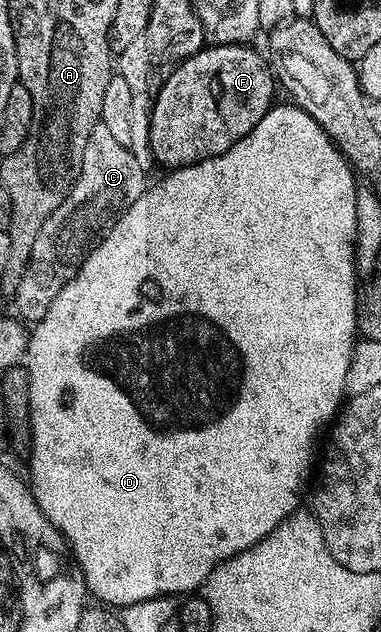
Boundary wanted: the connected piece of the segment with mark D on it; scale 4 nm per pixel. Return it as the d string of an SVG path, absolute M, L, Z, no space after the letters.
M274 104L255 123L255 127L235 147L223 151L223 155L212 157L206 161L197 161L194 165L185 165L182 169L168 170L162 181L157 181L148 186L145 192L127 207L111 228L93 245L85 261L73 278L63 287L47 315L43 315L41 321L32 326L29 334L29 352L27 354L27 368L29 371L29 426L33 440L29 447L27 460L29 460L29 473L33 476L31 488L37 505L43 511L43 515L56 527L66 542L73 544L71 557L76 568L85 579L86 590L98 597L98 602L109 607L124 607L139 603L143 600L151 600L156 597L169 594L189 595L200 590L211 571L222 561L229 561L235 555L247 551L252 545L257 545L275 527L279 527L293 513L298 512L297 496L301 493L301 480L309 469L309 460L313 457L312 445L316 443L317 436L325 424L336 418L343 405L346 396L345 385L350 384L349 368L353 358L353 346L358 340L357 331L357 302L359 300L359 276L356 267L356 203L359 192L358 178L355 170L346 154L342 153L337 142L325 132L324 127L315 120L307 111L297 108L296 104Z

